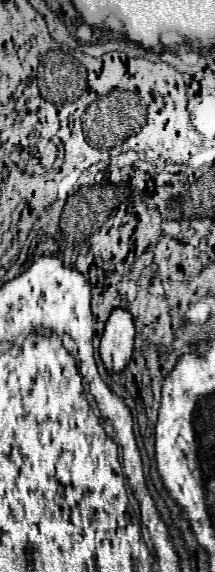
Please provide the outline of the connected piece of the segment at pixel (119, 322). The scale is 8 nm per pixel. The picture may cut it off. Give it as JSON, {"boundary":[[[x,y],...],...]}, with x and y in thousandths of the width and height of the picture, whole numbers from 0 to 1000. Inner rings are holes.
{"boundary":[[[540,538],[484,573],[474,594],[465,594],[465,626],[512,654],[558,654],[623,612],[623,566],[605,545]]]}

